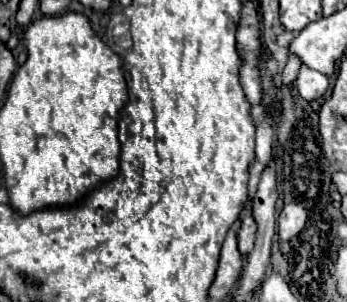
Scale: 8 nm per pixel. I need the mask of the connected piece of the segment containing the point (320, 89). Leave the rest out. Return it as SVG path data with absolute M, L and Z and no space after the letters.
M306 66L300 68L300 74L296 78L296 88L298 88L300 98L304 98L306 102L314 102L314 100L322 98L326 94L328 86L330 86L330 82L324 74L310 70Z

